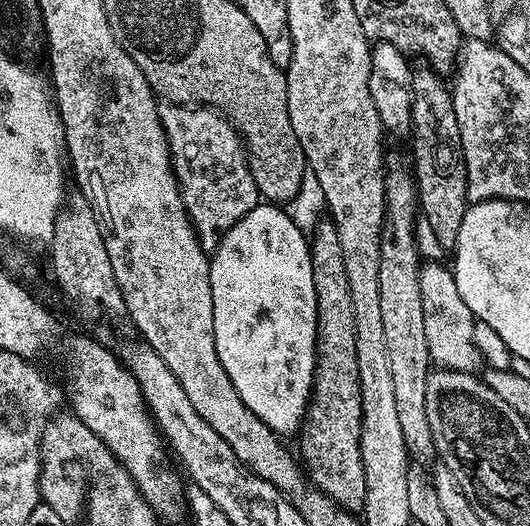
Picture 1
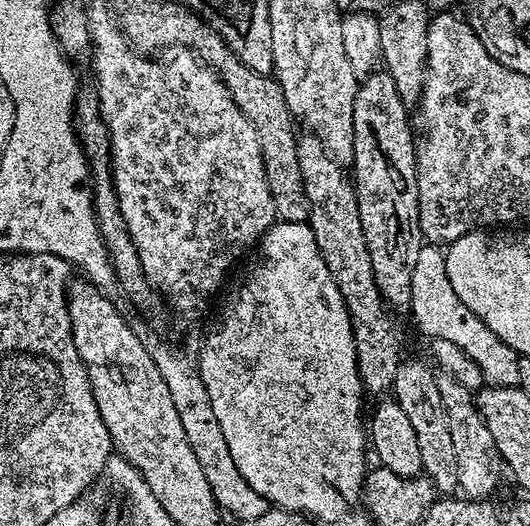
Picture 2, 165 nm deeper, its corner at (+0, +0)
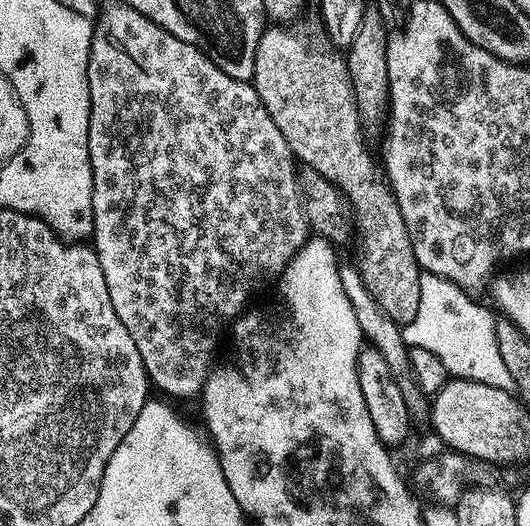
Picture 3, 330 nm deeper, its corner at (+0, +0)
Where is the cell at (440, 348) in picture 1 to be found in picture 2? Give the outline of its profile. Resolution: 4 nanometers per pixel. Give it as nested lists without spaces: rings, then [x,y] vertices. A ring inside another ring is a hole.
[[[447,374],[441,375],[437,384],[458,466],[457,489],[467,499],[484,500],[496,488],[496,464],[498,465],[498,453],[494,440],[490,438],[490,430],[486,430],[486,424],[476,408],[473,393],[465,384],[460,384],[455,377]]]

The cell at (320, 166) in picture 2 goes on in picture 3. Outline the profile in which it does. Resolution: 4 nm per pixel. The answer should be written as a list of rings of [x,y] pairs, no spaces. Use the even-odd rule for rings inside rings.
[[[265,27],[256,47],[250,83],[270,118],[274,118],[278,130],[282,130],[282,138],[286,138],[293,157],[303,167],[318,170],[322,178],[329,180],[346,201],[350,216],[352,212],[356,219],[360,249],[356,252],[354,265],[360,272],[362,285],[396,325],[408,324],[414,314],[418,314],[422,269],[414,258],[410,234],[396,195],[391,187],[382,183],[377,161],[376,164],[372,161],[364,145],[365,133],[360,112],[356,109],[348,65],[341,57],[339,60],[336,56],[311,56],[303,42],[290,36],[284,28],[287,27]]]

